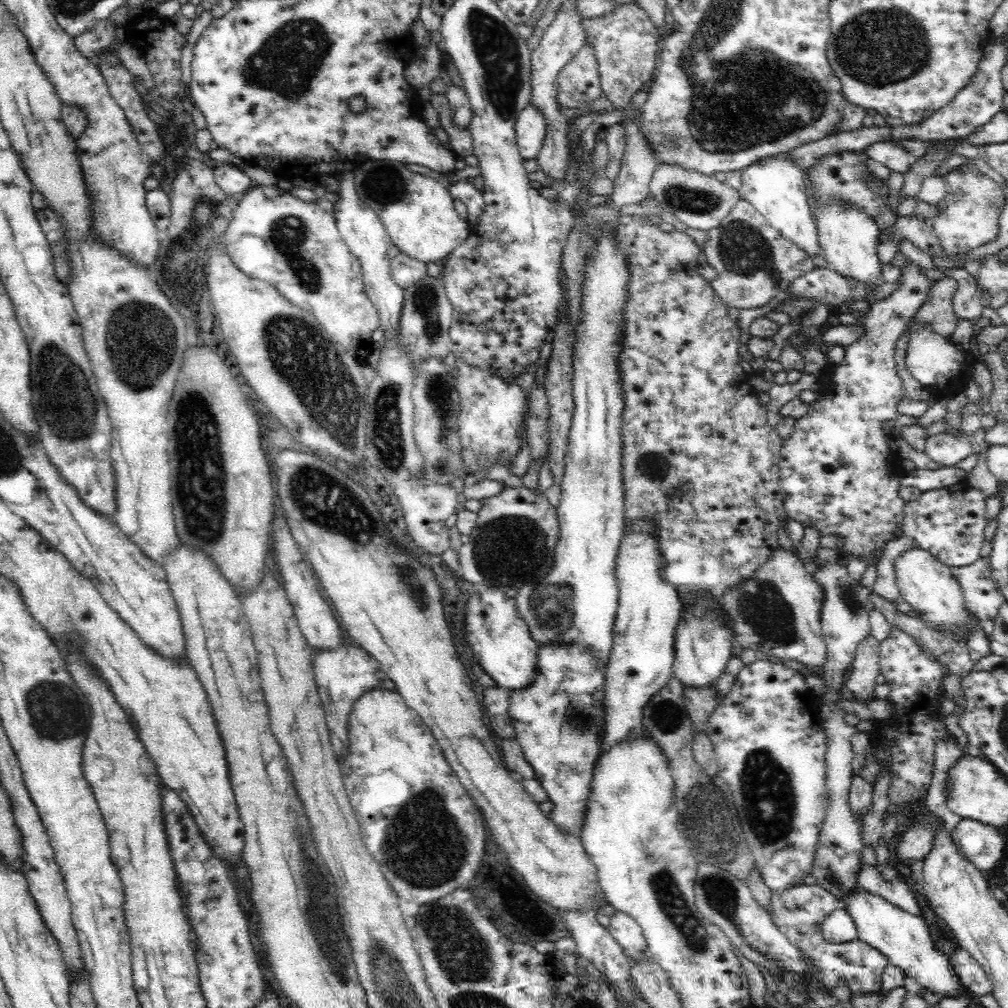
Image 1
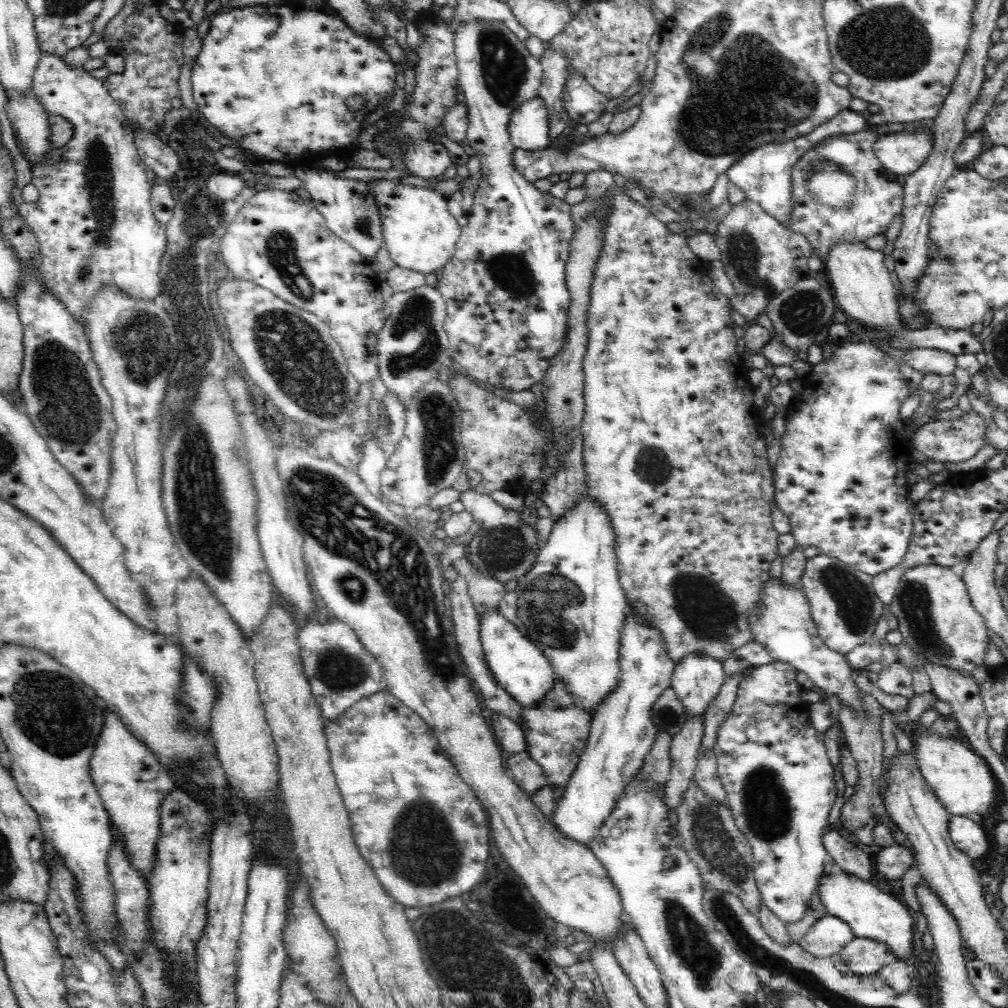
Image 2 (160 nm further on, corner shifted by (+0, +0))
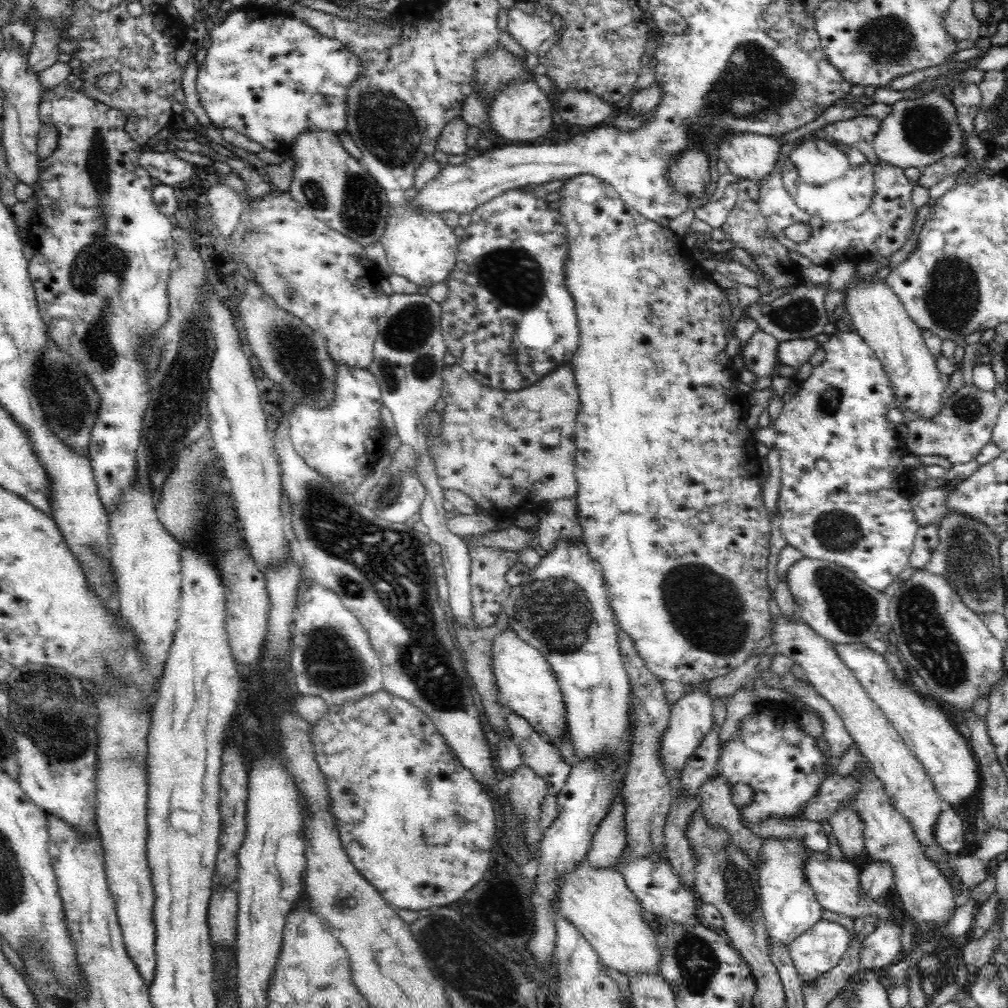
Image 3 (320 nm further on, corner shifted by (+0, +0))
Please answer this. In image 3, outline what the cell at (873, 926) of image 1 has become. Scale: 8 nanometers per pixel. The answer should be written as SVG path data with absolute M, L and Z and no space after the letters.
M807 850L806 860L803 862L803 872L806 883L812 888L823 910L830 910L836 914L844 914L848 918L862 918L862 916L879 916L884 921L892 920L890 909L883 900L866 901L861 894L859 884L859 869L851 862L833 860L827 853Z

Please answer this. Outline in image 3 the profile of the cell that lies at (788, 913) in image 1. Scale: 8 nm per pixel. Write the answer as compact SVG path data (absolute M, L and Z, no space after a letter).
M886 920L874 929L864 940L861 952L861 968L879 971L897 961L901 955L901 924Z

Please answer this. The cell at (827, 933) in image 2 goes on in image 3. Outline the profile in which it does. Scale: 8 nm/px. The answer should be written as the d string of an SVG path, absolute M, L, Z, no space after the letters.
M820 919L797 937L789 946L789 954L794 969L798 973L798 979L802 981L802 988L811 987L825 972L834 968L841 961L851 942L850 933L845 927L824 919Z

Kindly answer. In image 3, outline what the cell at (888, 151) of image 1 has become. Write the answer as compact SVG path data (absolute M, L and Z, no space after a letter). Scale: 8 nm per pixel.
M928 90L922 92L920 96L902 98L890 104L890 114L881 119L880 127L876 137L872 142L872 147L878 158L898 166L898 168L914 168L922 169L933 162L940 159L951 157L954 155L962 155L965 151L965 137L962 137L962 128L956 117L956 107L951 97L942 92L942 90Z

